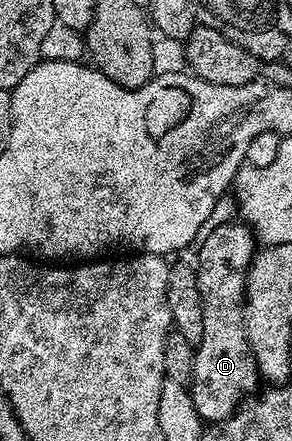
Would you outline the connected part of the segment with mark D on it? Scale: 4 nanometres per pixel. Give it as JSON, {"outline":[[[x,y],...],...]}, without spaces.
{"outline":[[[236,222],[219,224],[209,236],[206,234],[200,240],[201,248],[199,248],[200,243],[196,248],[198,251],[195,270],[203,305],[203,337],[195,345],[193,353],[195,365],[191,380],[191,394],[199,417],[209,425],[217,425],[221,420],[228,419],[242,406],[241,398],[249,394],[252,396],[258,390],[257,383],[259,384],[257,362],[245,332],[245,281],[249,277],[249,266],[253,264],[255,232],[244,222]]]}

